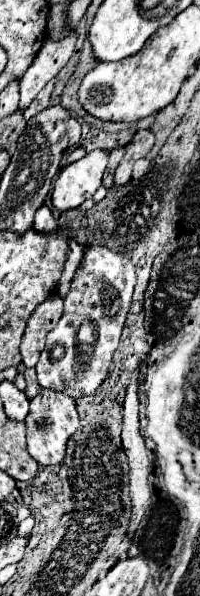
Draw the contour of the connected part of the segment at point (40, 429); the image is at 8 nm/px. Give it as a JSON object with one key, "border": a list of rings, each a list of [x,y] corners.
{"border":[[[41,389],[39,395],[31,401],[25,425],[27,425],[27,451],[31,453],[31,457],[43,467],[59,465],[65,457],[67,441],[79,427],[75,401],[63,393],[51,393],[51,389]]]}

